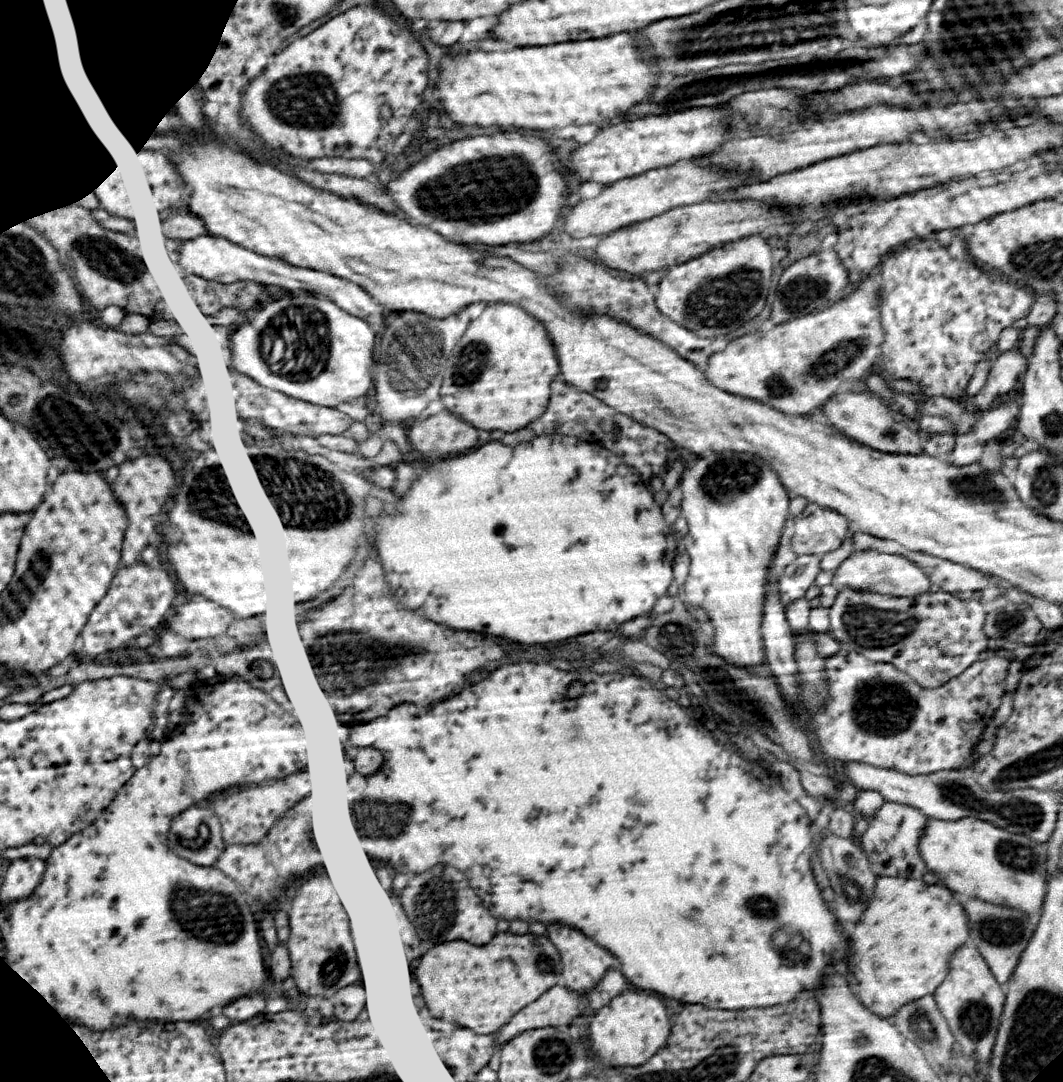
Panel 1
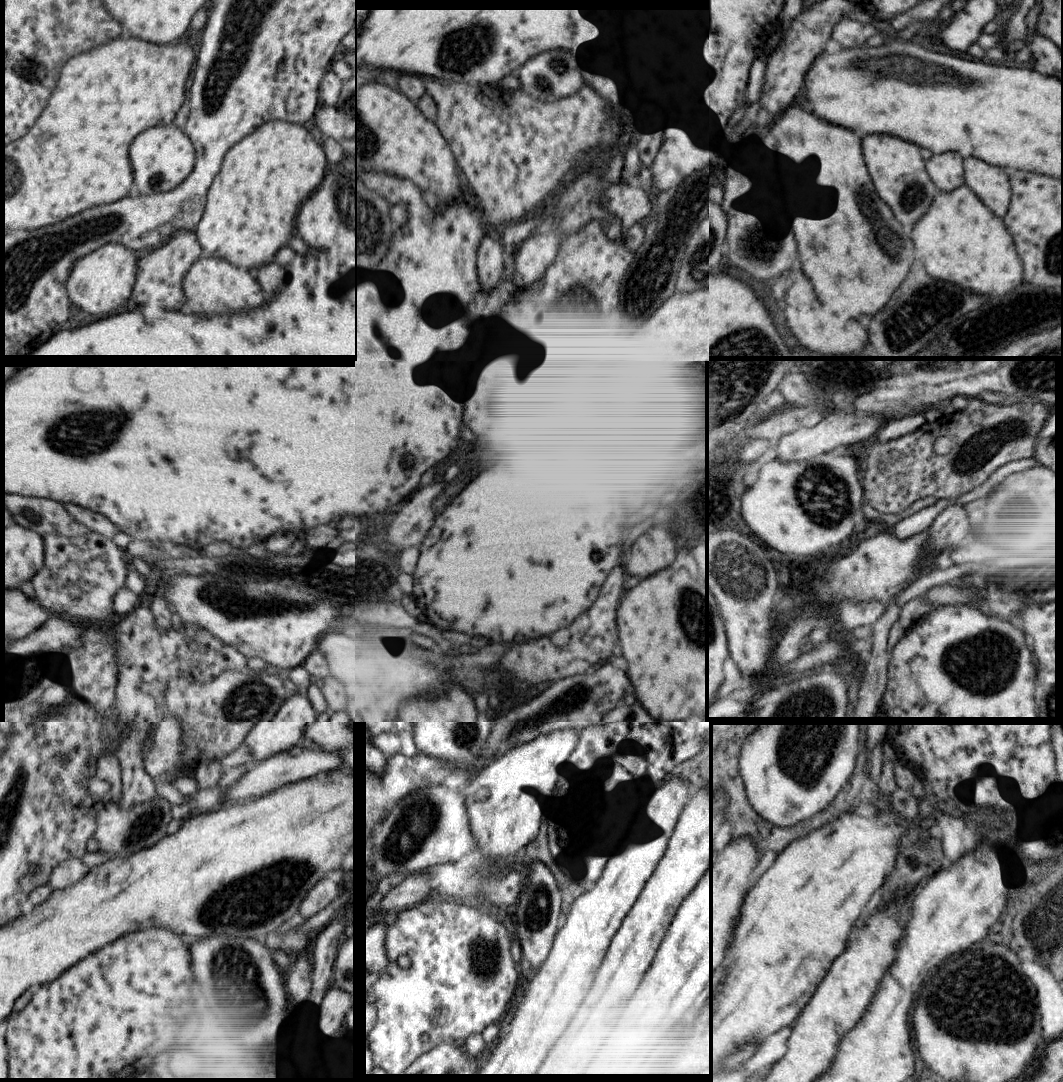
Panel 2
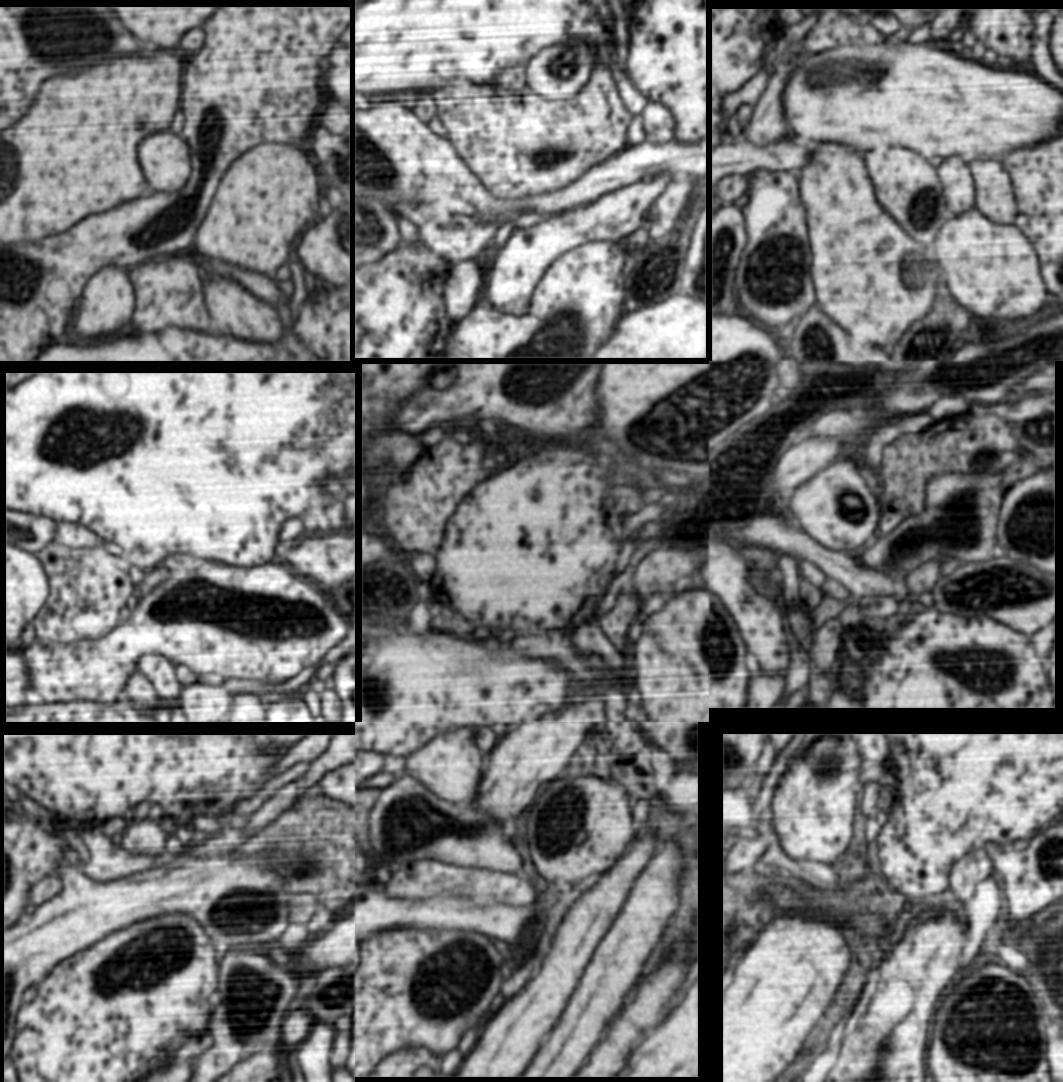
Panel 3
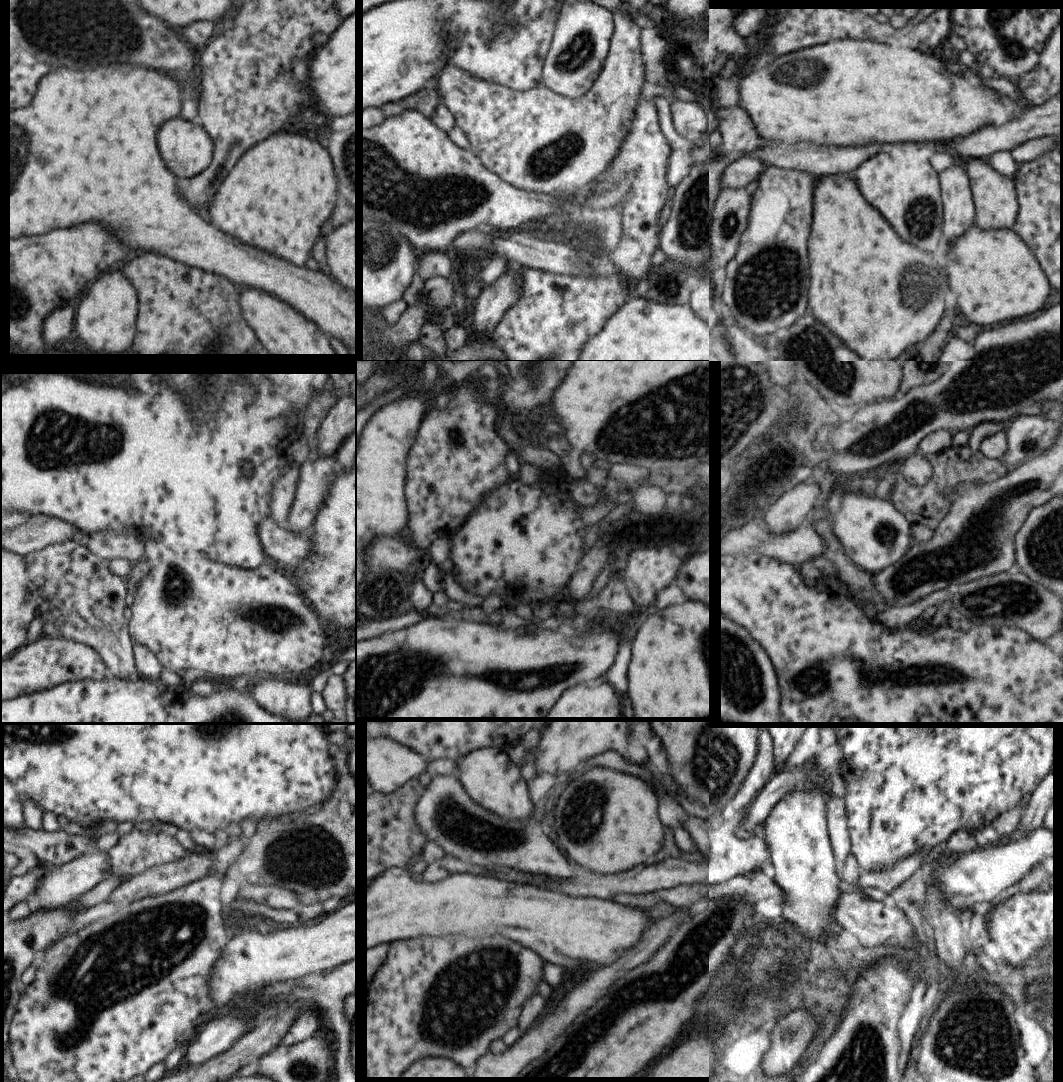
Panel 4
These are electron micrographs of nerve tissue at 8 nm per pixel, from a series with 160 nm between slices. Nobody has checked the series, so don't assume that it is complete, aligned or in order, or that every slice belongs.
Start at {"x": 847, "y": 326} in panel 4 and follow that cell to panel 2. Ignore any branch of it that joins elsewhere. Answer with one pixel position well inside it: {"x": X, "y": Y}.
{"x": 854, "y": 252}

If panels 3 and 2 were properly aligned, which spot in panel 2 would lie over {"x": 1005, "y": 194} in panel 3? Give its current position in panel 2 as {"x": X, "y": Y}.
{"x": 1003, "y": 193}

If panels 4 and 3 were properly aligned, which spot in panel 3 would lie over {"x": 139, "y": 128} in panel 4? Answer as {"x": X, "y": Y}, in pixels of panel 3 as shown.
{"x": 125, "y": 142}

